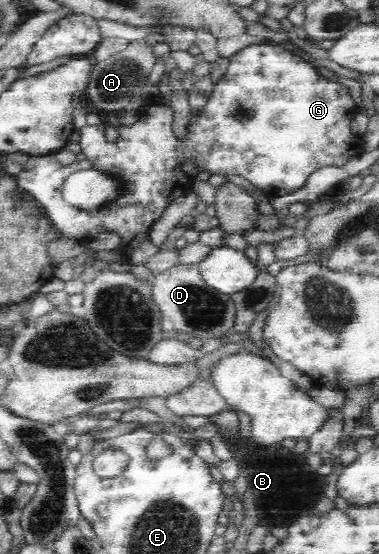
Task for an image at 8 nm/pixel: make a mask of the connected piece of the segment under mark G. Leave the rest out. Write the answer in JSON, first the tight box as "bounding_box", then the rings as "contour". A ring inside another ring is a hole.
{"bounding_box":[17,44,363,259],"contour":[[[261,44],[249,45],[229,58],[225,74],[213,87],[211,98],[205,106],[201,118],[192,118],[187,137],[179,141],[171,130],[173,111],[160,104],[158,98],[139,112],[139,120],[133,125],[121,125],[118,140],[111,144],[105,134],[106,124],[86,124],[80,128],[81,148],[90,164],[71,164],[65,170],[41,170],[41,156],[28,158],[23,170],[17,174],[18,188],[23,188],[46,211],[54,228],[65,238],[85,241],[101,232],[114,232],[123,239],[120,250],[126,259],[137,244],[150,237],[152,224],[161,218],[165,208],[177,198],[185,196],[192,188],[193,177],[181,170],[183,162],[189,158],[199,166],[199,171],[209,171],[216,175],[239,175],[253,186],[263,188],[271,199],[286,196],[301,188],[313,172],[327,166],[343,166],[349,156],[363,150],[362,136],[351,130],[356,106],[348,93],[348,87],[333,80],[327,80],[310,63],[295,58],[280,46]],[[79,170],[97,170],[121,187],[127,186],[125,198],[115,198],[105,206],[95,210],[80,210],[72,207],[62,196],[62,188],[67,178]]]}

